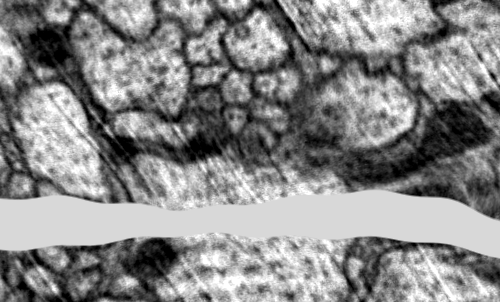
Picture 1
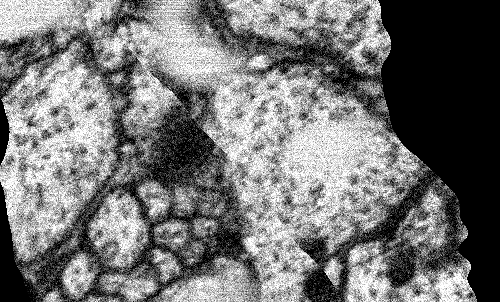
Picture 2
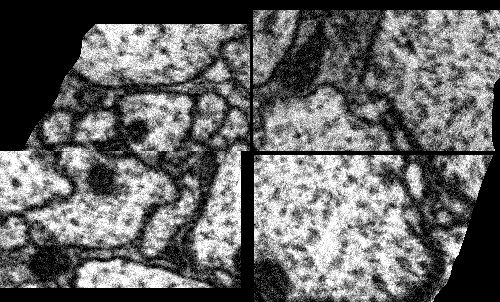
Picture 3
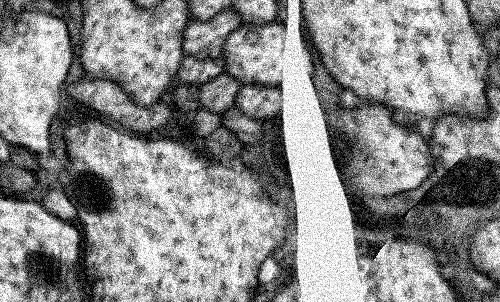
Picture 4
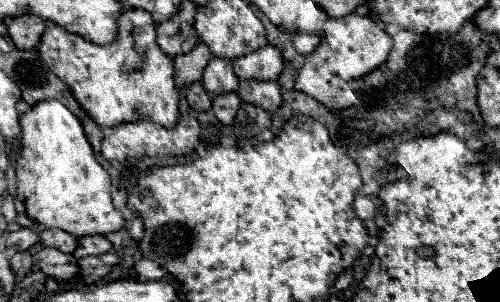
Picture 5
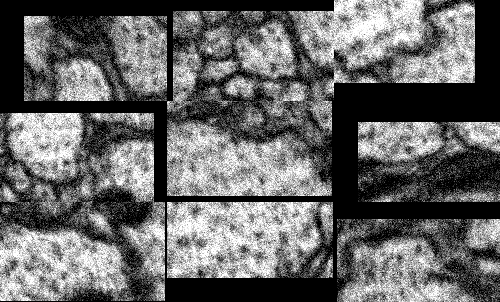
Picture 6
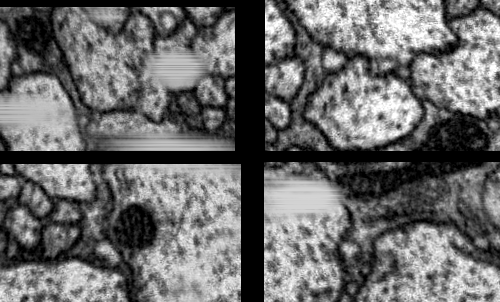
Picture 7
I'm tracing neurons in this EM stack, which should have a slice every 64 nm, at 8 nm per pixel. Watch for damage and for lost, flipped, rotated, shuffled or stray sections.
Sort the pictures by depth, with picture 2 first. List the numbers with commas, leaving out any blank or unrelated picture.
2, 4, 1, 7, 5, 6, 3

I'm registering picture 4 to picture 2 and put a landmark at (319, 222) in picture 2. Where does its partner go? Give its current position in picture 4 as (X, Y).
(119, 219)

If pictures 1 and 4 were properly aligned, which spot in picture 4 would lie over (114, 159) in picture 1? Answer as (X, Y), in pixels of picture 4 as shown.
(68, 120)

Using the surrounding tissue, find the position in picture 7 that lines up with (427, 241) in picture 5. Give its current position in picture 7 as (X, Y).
(411, 299)

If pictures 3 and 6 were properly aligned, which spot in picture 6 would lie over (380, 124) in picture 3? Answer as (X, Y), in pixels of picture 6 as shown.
(321, 236)

